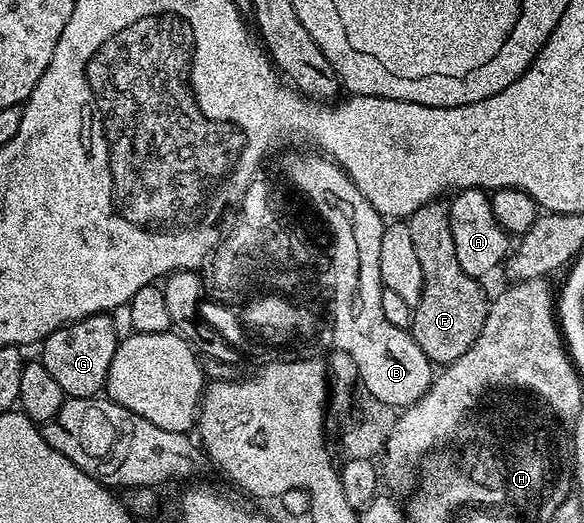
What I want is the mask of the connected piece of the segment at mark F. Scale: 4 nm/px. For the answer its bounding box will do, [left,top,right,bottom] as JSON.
[408,202,488,366]

